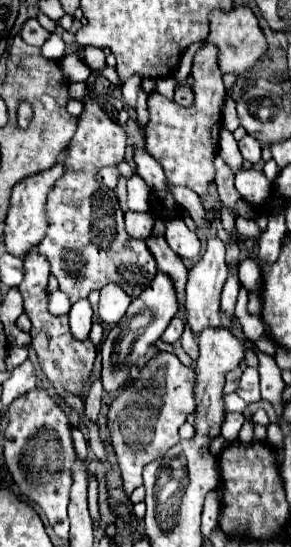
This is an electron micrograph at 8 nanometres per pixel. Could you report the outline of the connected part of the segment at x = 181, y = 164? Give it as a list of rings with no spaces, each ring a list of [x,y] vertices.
[[[205,45],[201,47],[193,57],[193,69],[191,69],[191,91],[193,91],[193,103],[189,107],[183,107],[175,101],[169,101],[161,93],[151,93],[147,99],[149,105],[149,125],[147,131],[147,151],[157,159],[157,163],[163,167],[167,185],[191,185],[199,193],[199,197],[209,195],[209,185],[215,181],[215,167],[213,159],[219,149],[219,131],[221,131],[221,107],[227,97],[225,85],[223,85],[223,73],[217,67],[217,47]]]

